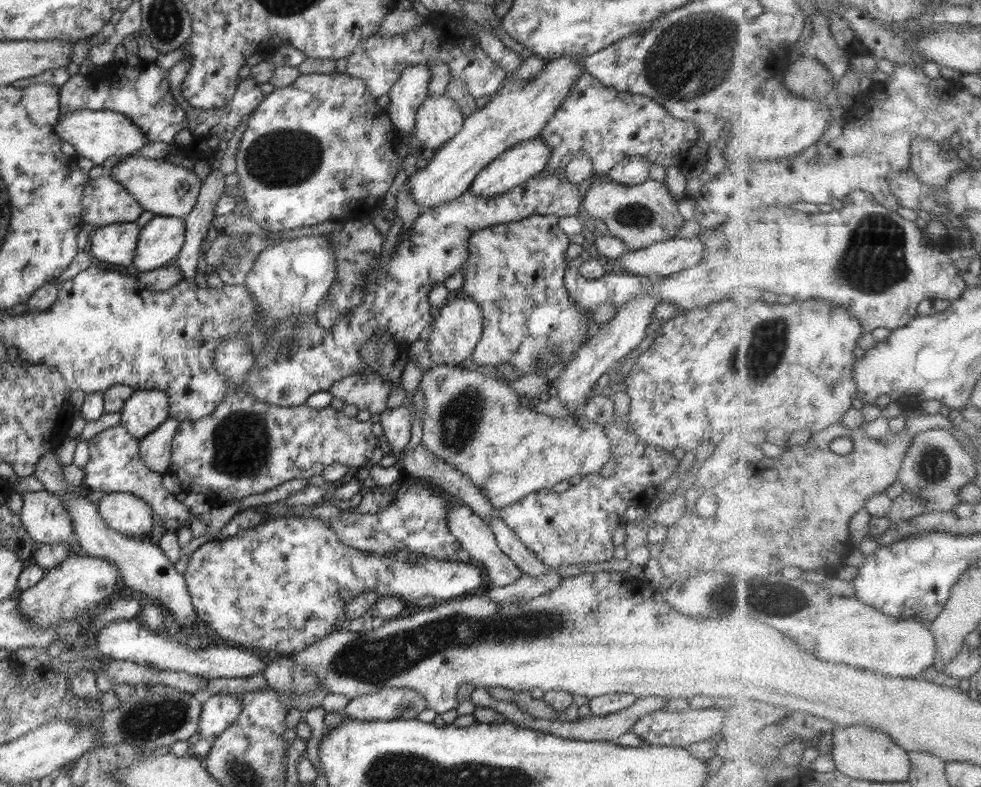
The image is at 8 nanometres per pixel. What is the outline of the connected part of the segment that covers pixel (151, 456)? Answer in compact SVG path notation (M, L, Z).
M169 416L166 422L162 422L162 426L158 426L154 432L139 440L140 458L150 470L166 474L170 466L173 437L180 422Z

